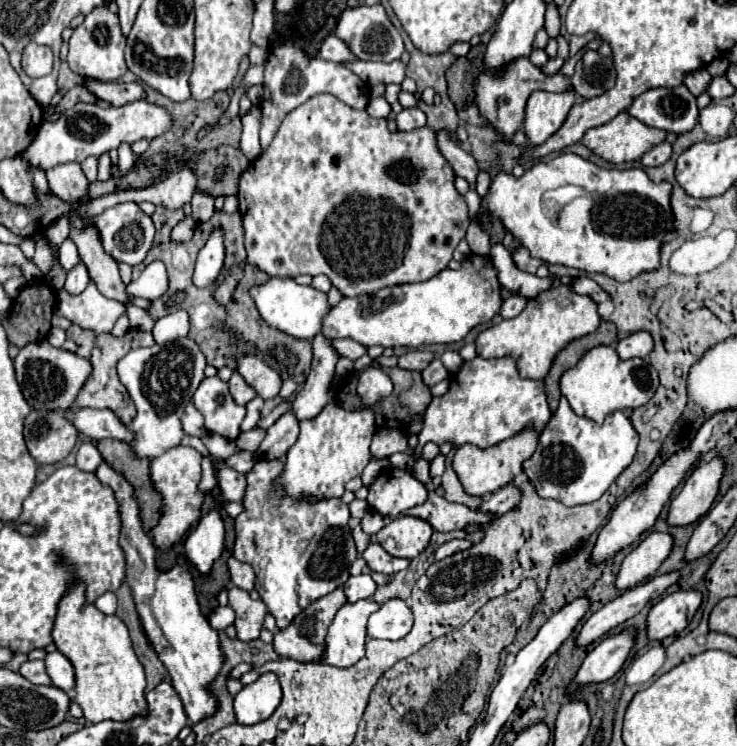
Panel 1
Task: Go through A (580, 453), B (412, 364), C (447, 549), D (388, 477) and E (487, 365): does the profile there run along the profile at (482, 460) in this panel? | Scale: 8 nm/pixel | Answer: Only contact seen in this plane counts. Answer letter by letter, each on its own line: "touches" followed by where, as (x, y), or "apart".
A: touches (533, 452)
B: apart
C: apart
D: apart
E: touches (502, 440)

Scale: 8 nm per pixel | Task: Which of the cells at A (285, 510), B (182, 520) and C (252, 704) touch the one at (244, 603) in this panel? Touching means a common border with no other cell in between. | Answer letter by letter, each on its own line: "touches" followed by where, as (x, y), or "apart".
A: touches (265, 604)
B: apart
C: apart

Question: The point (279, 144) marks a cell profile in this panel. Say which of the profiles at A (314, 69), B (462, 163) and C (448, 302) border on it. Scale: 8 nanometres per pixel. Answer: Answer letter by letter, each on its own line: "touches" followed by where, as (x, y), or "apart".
A: touches (304, 102)
B: touches (443, 155)
C: touches (395, 284)

